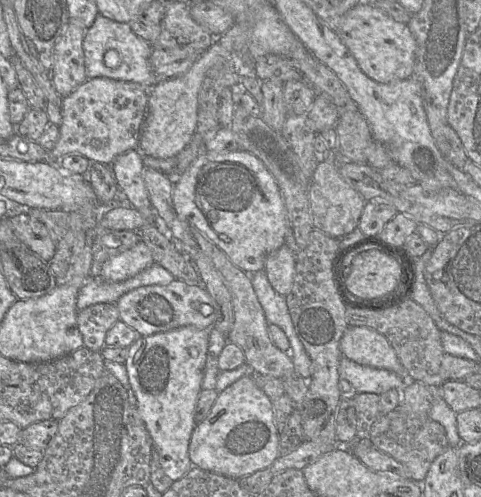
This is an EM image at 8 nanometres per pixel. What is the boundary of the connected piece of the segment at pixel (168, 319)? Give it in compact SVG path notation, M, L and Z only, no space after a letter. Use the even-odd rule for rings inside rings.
M173 280L168 285L142 286L122 295L116 305L119 318L140 336L166 332L178 327L192 325L209 330L217 317L218 305L203 286L190 285Z

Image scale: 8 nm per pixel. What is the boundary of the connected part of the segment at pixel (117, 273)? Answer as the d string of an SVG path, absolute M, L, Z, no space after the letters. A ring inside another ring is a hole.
M142 241L131 249L107 260L101 271L101 279L109 282L127 280L155 262L148 246Z

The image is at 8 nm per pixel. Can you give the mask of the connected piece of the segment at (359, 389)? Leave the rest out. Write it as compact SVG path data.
M342 357L339 364L340 379L347 380L357 393L374 393L381 395L393 388L402 389L408 378L380 368L356 363Z

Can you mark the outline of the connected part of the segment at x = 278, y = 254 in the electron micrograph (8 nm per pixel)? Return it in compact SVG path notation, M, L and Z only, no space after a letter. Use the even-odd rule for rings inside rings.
M286 244L271 253L265 262L265 272L273 289L286 296L293 285L296 256Z

